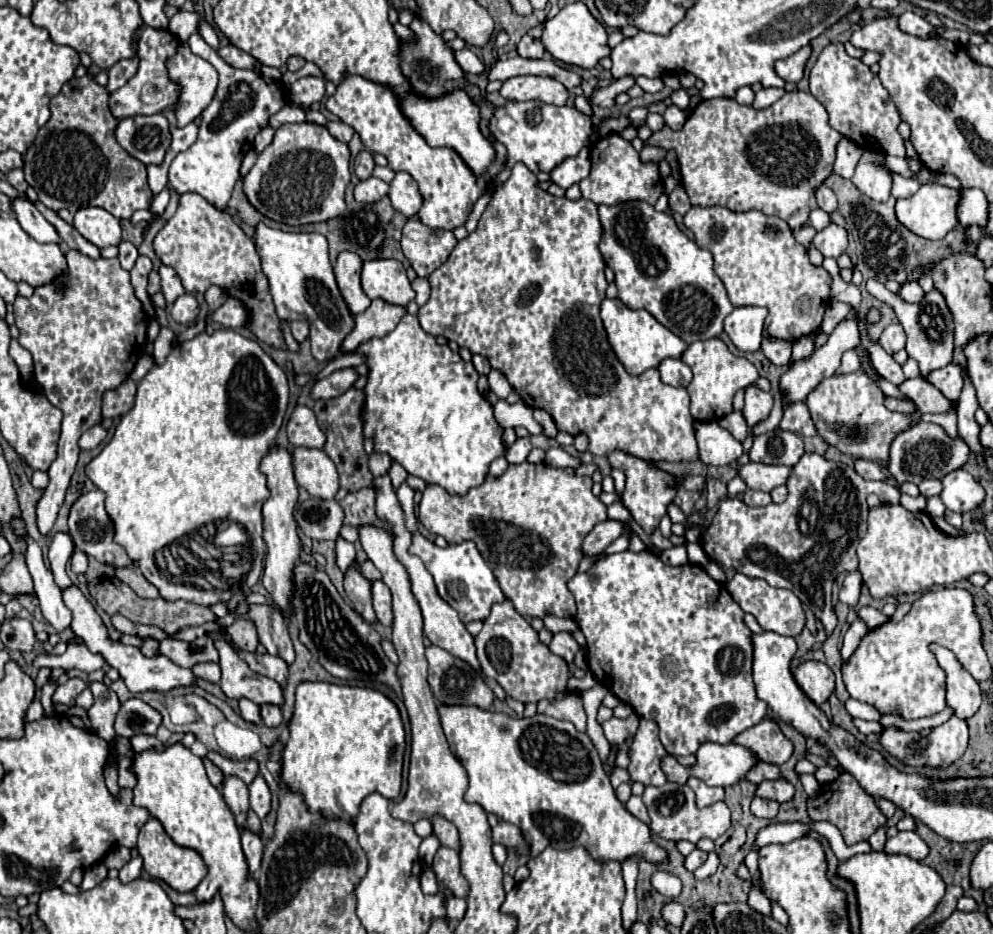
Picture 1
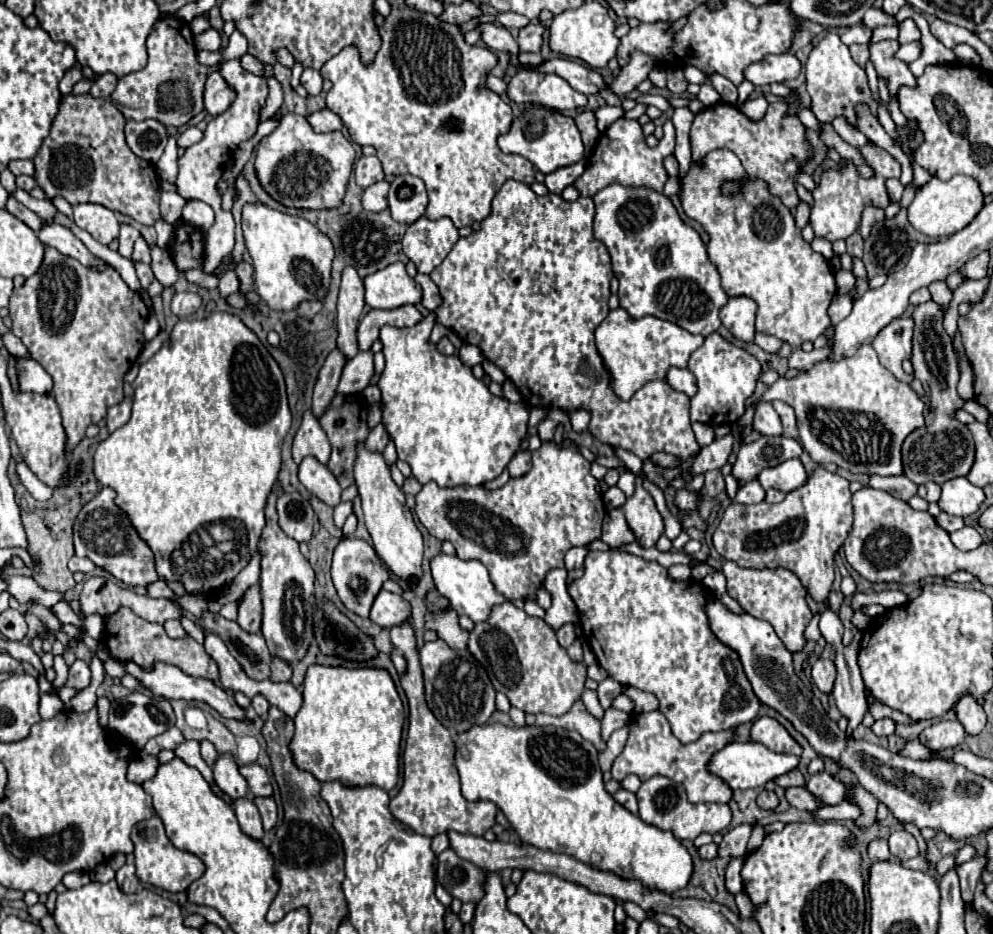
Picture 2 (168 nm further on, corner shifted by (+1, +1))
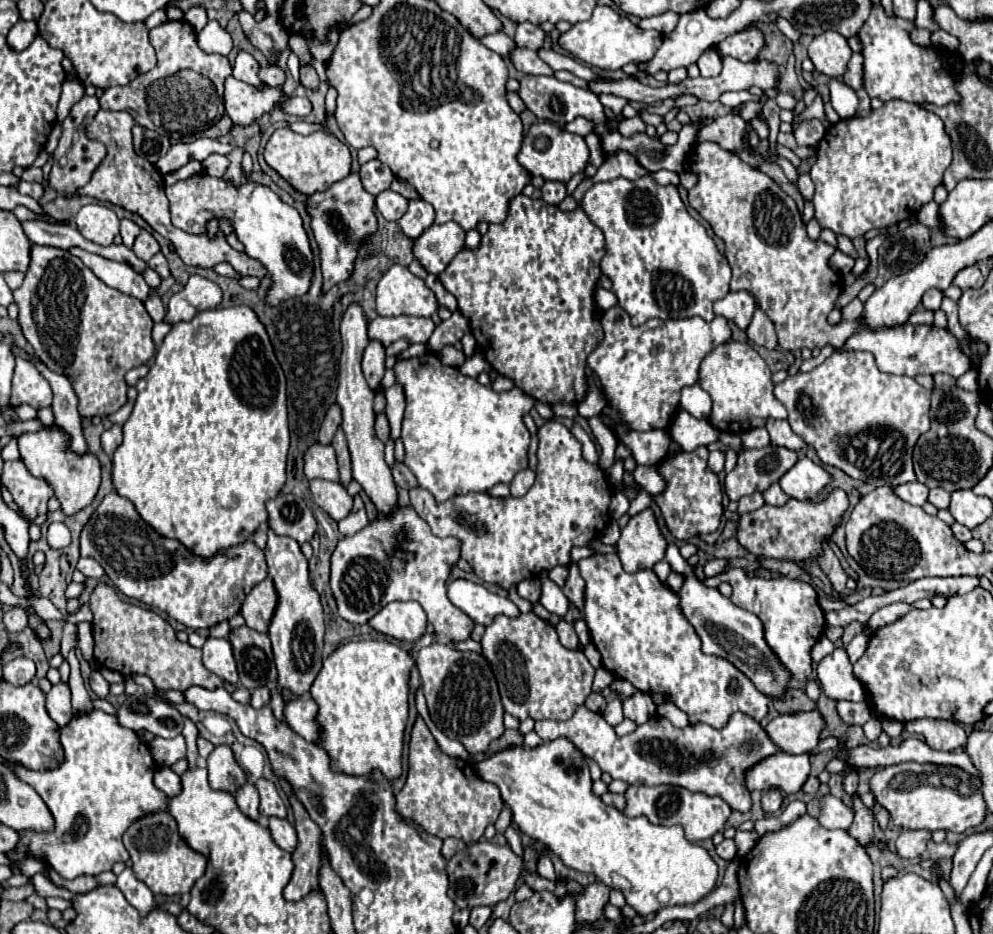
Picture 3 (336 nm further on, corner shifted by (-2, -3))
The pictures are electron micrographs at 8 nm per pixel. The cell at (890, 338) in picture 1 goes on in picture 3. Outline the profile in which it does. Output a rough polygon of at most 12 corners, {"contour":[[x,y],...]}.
{"contour":[[944,328],[862,330],[854,350],[882,372],[918,376],[970,370]]}

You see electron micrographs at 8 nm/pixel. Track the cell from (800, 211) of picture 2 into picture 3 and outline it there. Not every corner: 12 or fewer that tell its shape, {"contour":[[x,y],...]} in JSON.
{"contour":[[800,172],[798,190],[806,200],[814,196],[814,182],[808,172]]}

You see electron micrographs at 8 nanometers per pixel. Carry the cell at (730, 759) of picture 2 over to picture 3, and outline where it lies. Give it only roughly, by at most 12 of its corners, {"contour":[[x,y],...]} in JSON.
{"contour":[[774,754],[746,772],[748,790],[802,790],[810,754]]}

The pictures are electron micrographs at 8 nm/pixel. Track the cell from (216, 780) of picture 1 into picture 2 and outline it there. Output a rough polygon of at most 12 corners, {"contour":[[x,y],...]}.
{"contour":[[201,742],[201,756],[209,766],[219,758],[215,746]]}

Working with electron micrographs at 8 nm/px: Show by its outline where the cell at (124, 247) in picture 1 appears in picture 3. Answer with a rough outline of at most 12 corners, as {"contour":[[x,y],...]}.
{"contour":[[120,222],[120,236],[130,248],[140,232],[136,222]]}

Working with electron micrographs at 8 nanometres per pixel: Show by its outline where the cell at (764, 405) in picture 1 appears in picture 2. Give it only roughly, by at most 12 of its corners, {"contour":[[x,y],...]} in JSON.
{"contour":[[771,402],[755,404],[753,430],[765,436],[783,434]]}

